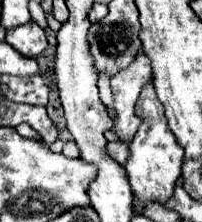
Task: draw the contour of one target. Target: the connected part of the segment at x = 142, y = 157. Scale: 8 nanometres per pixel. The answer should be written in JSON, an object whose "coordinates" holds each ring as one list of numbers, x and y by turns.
{"coordinates":[[153,83,145,85,145,89,141,91,141,97,139,97,139,103,137,103,137,113,143,117,143,123,129,145,131,157,125,165,127,179,129,179,129,185,131,185,131,191,135,195,137,205,147,205,147,203,161,203,163,205,173,195,175,181,181,175,183,151,181,151,179,143,175,141,175,137,171,135,163,111,165,109,155,95]]}

